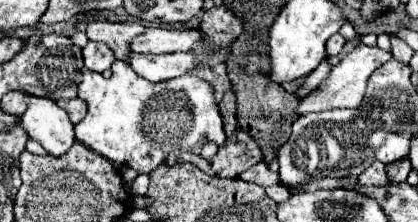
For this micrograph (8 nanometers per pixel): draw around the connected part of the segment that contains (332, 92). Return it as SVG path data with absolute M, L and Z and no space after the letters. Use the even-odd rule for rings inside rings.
M359 44L337 66L333 66L329 76L319 84L319 88L315 92L311 92L307 98L301 100L297 112L299 114L309 114L309 112L321 112L321 110L331 110L331 108L357 108L363 102L363 94L365 94L369 76L391 58L393 58L393 54L387 52L387 50L381 50L377 46L369 48L365 44Z

